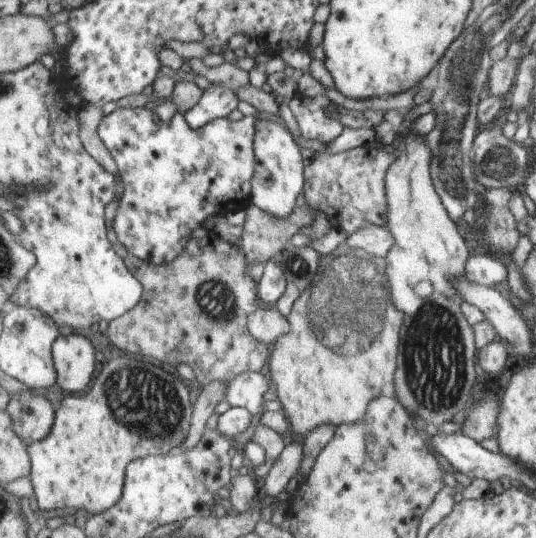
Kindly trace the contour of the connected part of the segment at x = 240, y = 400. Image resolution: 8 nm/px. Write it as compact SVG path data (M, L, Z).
M256 372L244 373L233 379L226 388L226 399L231 407L247 409L253 415L261 412L263 392L267 390L267 380L263 374Z

